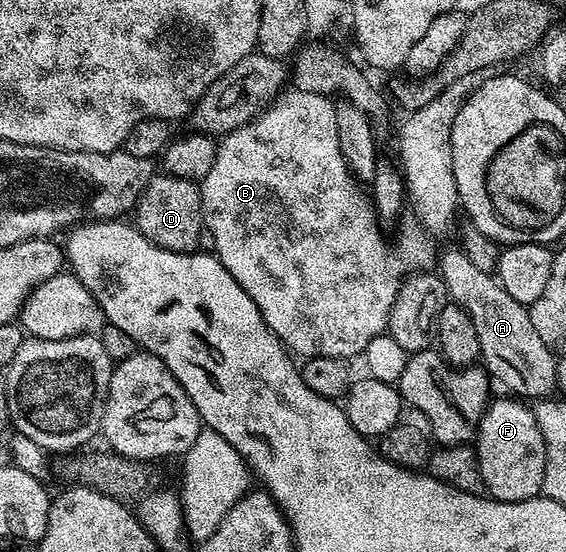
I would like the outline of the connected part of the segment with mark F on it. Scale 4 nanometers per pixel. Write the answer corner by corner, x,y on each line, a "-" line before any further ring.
495,397
487,405
486,413
476,427
478,467
485,493
489,497
500,502
523,502
542,494
546,445
533,409
517,397
505,397

